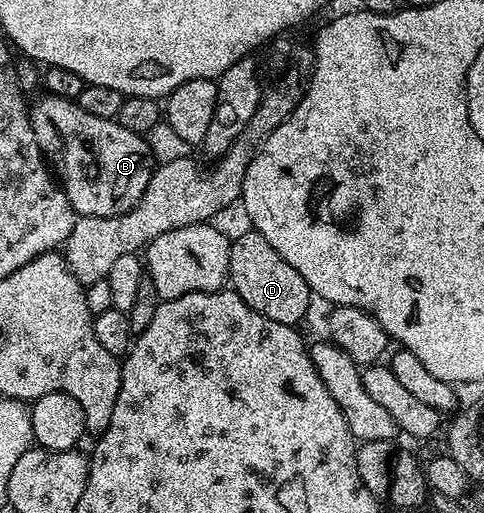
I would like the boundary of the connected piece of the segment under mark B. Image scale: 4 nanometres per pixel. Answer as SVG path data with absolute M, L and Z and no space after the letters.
M45 96L42 99L31 110L33 131L42 154L55 171L67 200L73 205L74 214L87 218L119 216L135 208L145 195L145 189L155 169L153 150L148 141L142 135L123 128L112 118L100 118L91 116L91 112L83 112L83 108L79 108L72 98Z

